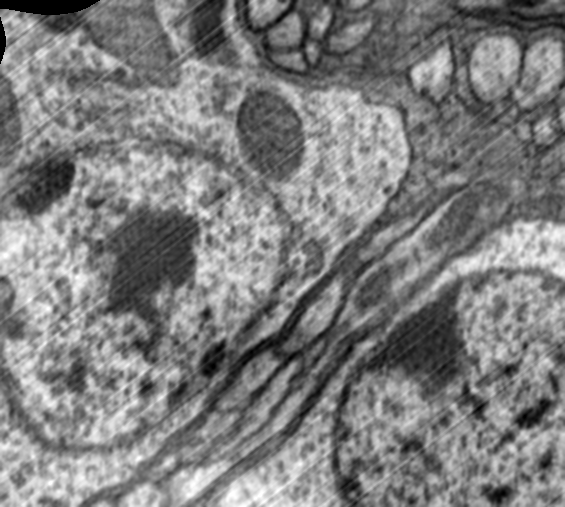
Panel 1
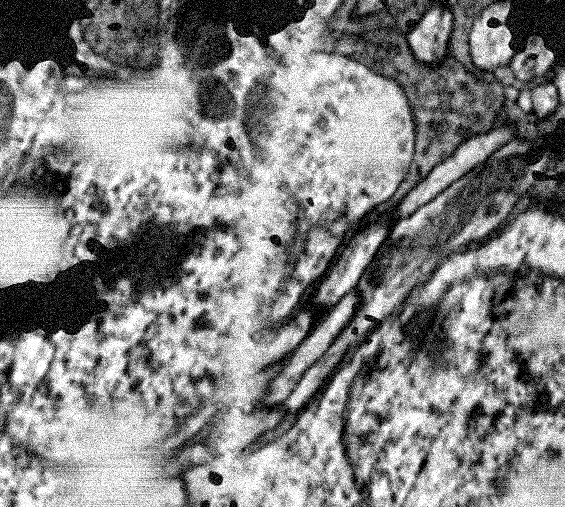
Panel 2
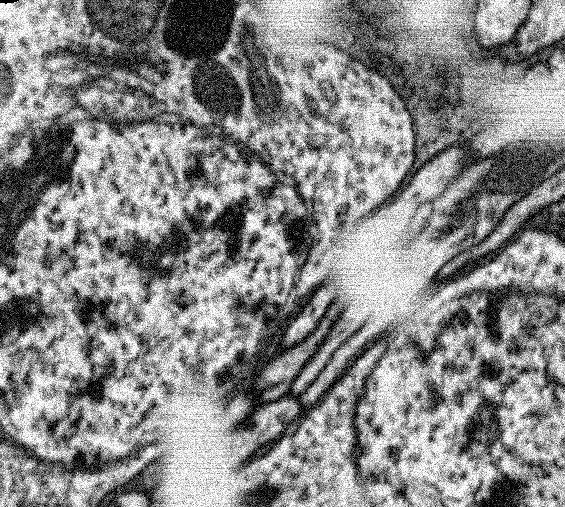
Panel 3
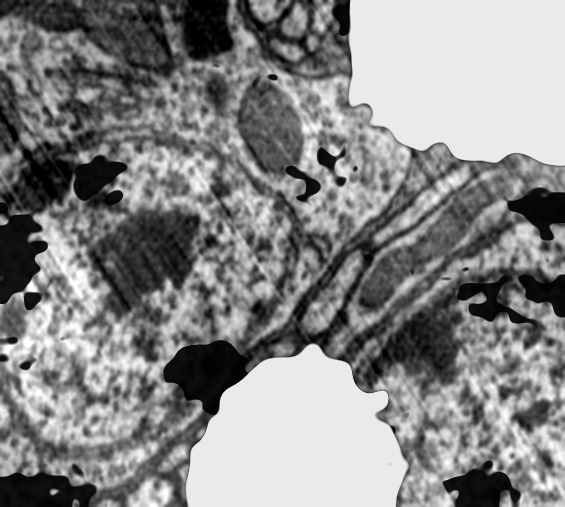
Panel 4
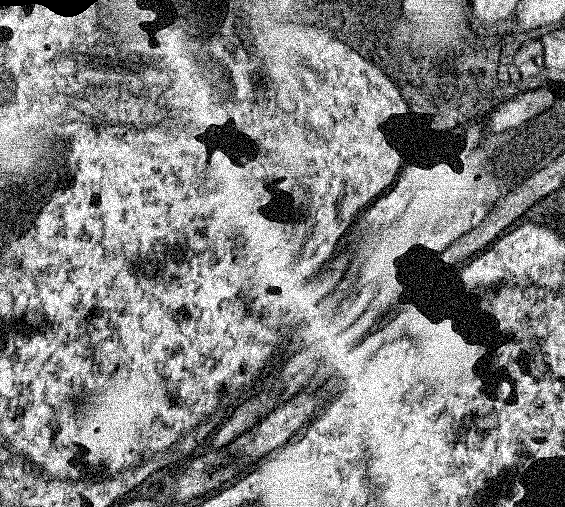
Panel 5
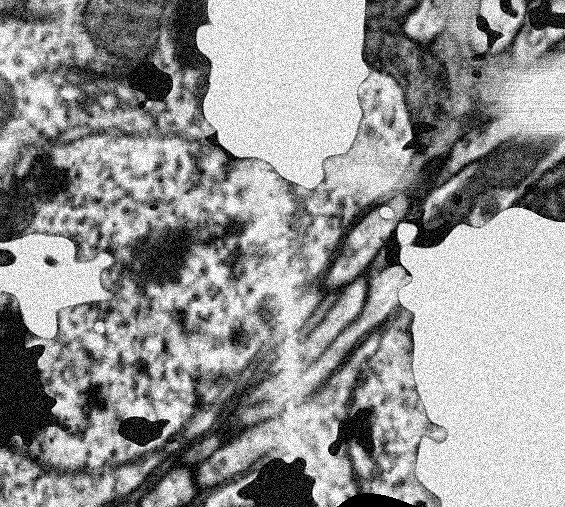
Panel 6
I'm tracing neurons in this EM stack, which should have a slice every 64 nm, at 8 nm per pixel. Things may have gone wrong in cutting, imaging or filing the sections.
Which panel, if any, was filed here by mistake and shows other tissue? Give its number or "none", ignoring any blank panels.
none

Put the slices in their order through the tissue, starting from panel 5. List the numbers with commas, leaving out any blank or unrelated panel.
5, 3, 6, 2, 4, 1

